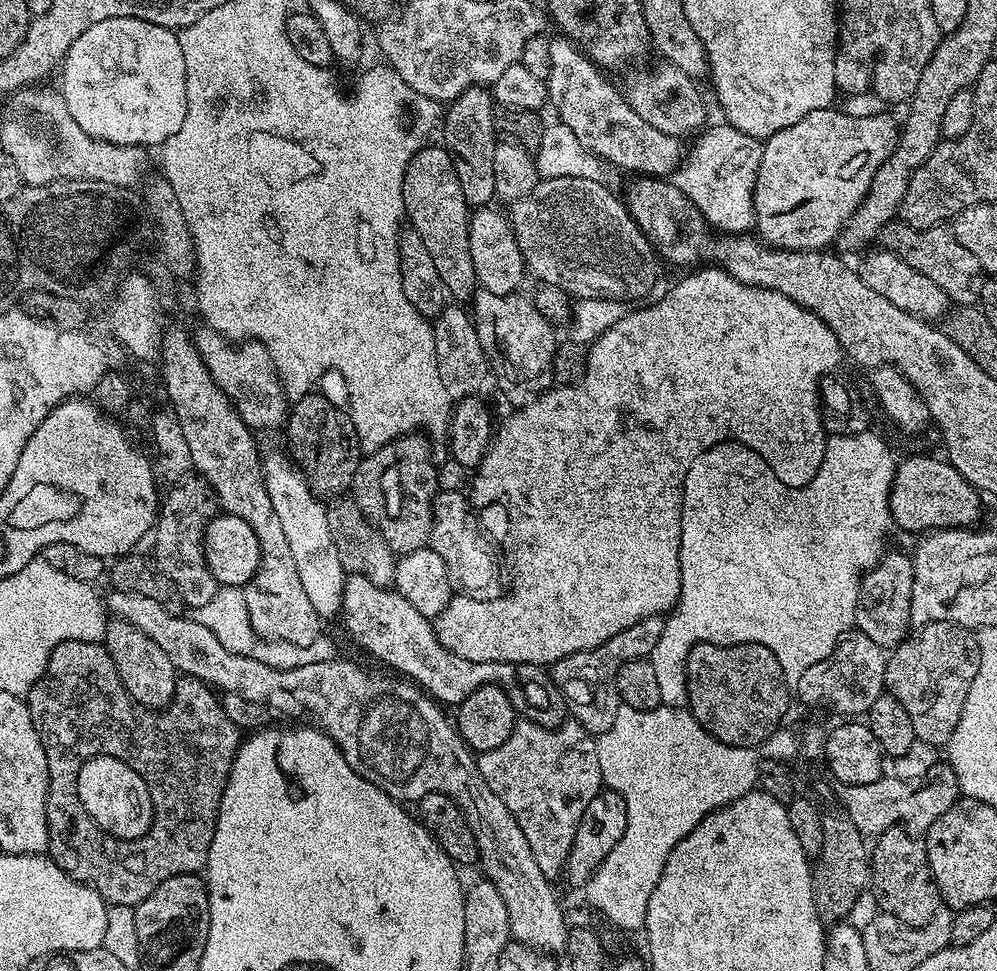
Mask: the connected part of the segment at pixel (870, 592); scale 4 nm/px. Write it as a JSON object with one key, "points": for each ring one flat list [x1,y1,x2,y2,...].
{"points":[[885,551,878,563,864,573,860,586,860,599,856,602,855,627,870,642,891,650,905,639,910,628,910,602,912,601,912,562,900,552]]}

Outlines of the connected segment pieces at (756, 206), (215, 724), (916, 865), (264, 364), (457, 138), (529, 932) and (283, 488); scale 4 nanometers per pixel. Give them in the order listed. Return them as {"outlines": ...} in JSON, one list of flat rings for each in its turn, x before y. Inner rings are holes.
{"outlines":[[[829,106,822,110,810,110,806,118,794,122,794,126,786,126,786,130,778,130,775,134,763,141,760,150,760,165,756,171,756,186,752,190,752,214,754,217,754,232,763,243,777,248,785,248,787,252,819,252,827,249,836,240,840,230,847,220,855,213,855,210,863,202,874,178,875,171,888,158,895,148,897,142,898,124,892,121,888,114,871,116,870,118,854,118,848,116,839,107]],[[64,641,53,650,44,676,37,684,44,688,44,693,52,692,52,696,60,696,56,704,68,704,68,708,72,708,76,700,80,700,80,708,84,708,84,700,100,700,100,712,96,712,96,716,104,716,104,728,108,728,108,732,116,732,116,728,120,728,120,732,128,732,124,740,116,740,116,736,112,736,112,748,120,748,120,760,130,765,142,778,142,782,146,782,152,799,152,825,144,836,130,840,132,848,124,852,124,856,128,856,128,864,120,864,120,868,132,868,132,876,140,876,140,872,144,872,148,880,156,876,156,884,152,884,152,889,158,890,162,882,175,876,199,873,200,864,208,864,212,835,216,832,216,813,220,811,220,799,228,784,232,761,236,758,238,736,235,733,237,734,238,727,228,719,221,697,209,685,192,676,184,676,177,679,176,695,168,703,172,708,172,716,176,716,176,728,184,732,184,748,176,748,176,736,168,740,172,716,164,716,164,720,152,720,152,716,144,716,147,708,140,712,142,705,128,695,117,676,112,655,103,643]],[[899,826,886,830,881,836,875,837,870,848,870,890,876,895,880,912,889,912,894,918,898,918,901,924,915,930,923,928,925,924,934,918,934,914,942,906,940,891,936,889,936,881,932,879,932,871,928,865,928,855,923,843,904,828]],[[201,326,196,334,194,332,194,343,212,380,227,396,242,422,252,430,276,428,279,424,281,427,285,423,290,404,264,344,249,339,241,344,229,342,223,334,207,326]],[[484,86,468,88,458,99,451,101,447,108,448,113,444,116,442,144,452,156,465,201,472,210,491,205,497,199,494,182,494,150,498,143,497,109,494,107,492,93]],[[447,713,436,716,436,720,428,720,428,728,432,728,432,744,428,744,428,760,424,760,424,768,420,768,420,776,416,776,416,788,432,788,434,793,446,794,463,810,472,832,482,834,485,831,490,836,497,856,507,869,502,874,504,884,501,883,499,889,508,910,511,937,517,943,537,950,566,950,568,924,564,922,549,877,542,874,534,859,526,834,523,834,505,803,490,790,482,778,479,763,461,739],[440,748,444,748,444,752,440,752]],[[280,452,263,453,262,471,266,491,273,503,274,513,286,536,290,554,294,558,302,589,310,600,313,612,320,618,341,611,344,603,345,570,338,560,338,553,327,525,328,508,325,501,312,491,308,479,292,462,291,456]]]}

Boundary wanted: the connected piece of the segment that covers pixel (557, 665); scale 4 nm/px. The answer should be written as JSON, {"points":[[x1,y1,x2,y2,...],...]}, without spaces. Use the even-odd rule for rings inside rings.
{"points":[[663,615,647,616,634,622,634,626,614,634,614,638,602,642,597,648,575,652,551,664,550,675,552,680,563,694,565,701,571,707,572,704,576,707,577,713,575,712,575,715,577,717,584,718,588,712,588,707,592,704,592,695,595,694,596,688,602,687,607,680,609,683,621,666,631,660,643,660,651,657,658,638,662,638,664,621]]}

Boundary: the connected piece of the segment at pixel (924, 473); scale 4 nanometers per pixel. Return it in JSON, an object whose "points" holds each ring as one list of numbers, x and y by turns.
{"points":[[914,454,901,459,896,465,895,478,892,479,890,488,890,512,893,525,908,532,923,533,942,528,971,527,980,516,980,499,981,495,974,485,962,478,945,459]]}

